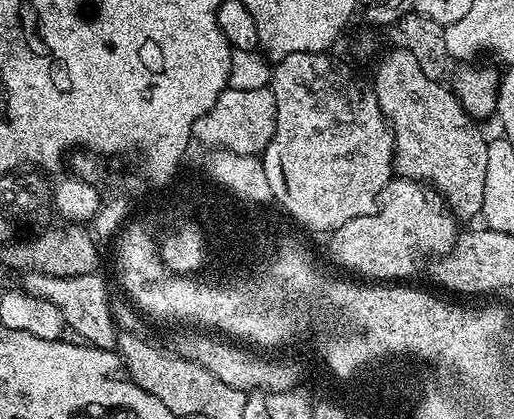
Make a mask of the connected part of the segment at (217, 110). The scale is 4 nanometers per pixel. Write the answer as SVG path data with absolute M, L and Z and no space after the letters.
M270 86L261 89L233 89L228 87L221 93L221 97L217 97L213 109L209 109L209 113L205 113L205 117L197 117L193 135L198 142L200 139L207 146L207 149L232 151L242 155L259 155L269 145L276 125L277 101L273 97Z

